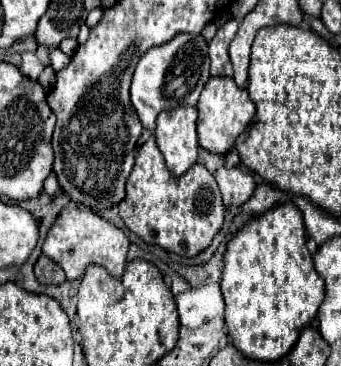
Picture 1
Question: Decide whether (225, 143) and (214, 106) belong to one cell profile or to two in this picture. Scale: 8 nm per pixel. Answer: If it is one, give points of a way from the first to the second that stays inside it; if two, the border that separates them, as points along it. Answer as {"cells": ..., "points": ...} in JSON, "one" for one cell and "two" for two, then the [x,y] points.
{"cells":"one","points":[[216,126]]}

